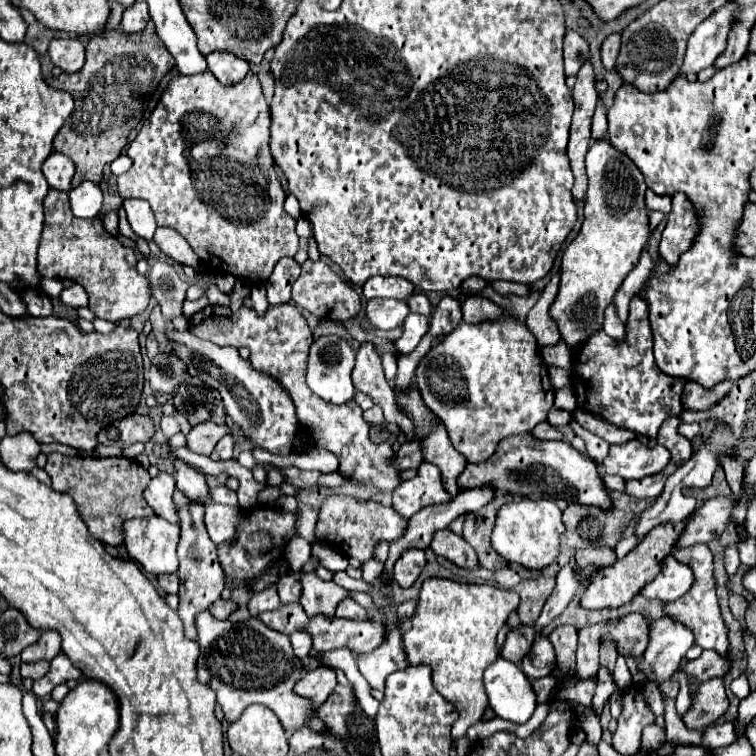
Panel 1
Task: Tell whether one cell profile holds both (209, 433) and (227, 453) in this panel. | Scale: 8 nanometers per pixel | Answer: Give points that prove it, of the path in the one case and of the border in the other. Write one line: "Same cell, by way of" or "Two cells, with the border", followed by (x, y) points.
Two cells, with the border (209, 457), (211, 455), (211, 452), (215, 449), (215, 446), (221, 441), (221, 438), (224, 438), (226, 435), (231, 435)

